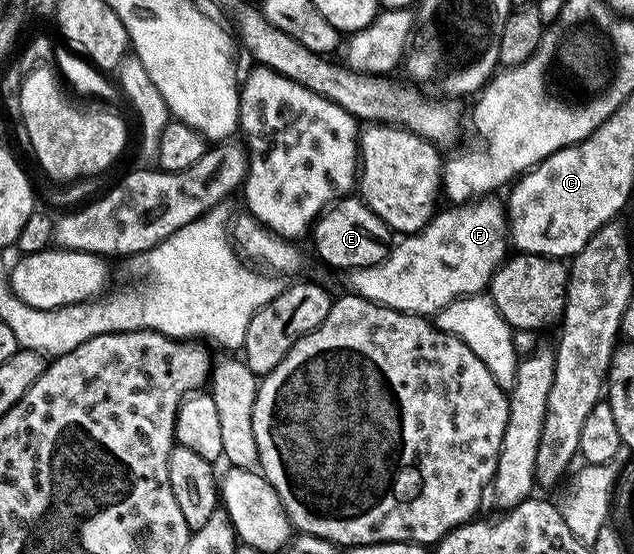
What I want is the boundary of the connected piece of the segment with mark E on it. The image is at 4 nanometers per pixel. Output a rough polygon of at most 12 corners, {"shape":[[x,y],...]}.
{"shape":[[358,196],[314,221],[314,250],[349,272],[390,254],[392,231]]}

